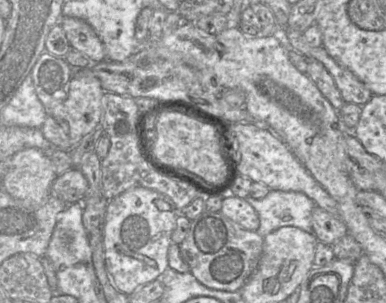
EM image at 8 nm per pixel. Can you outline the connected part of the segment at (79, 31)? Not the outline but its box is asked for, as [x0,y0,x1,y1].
[60,16,106,62]

